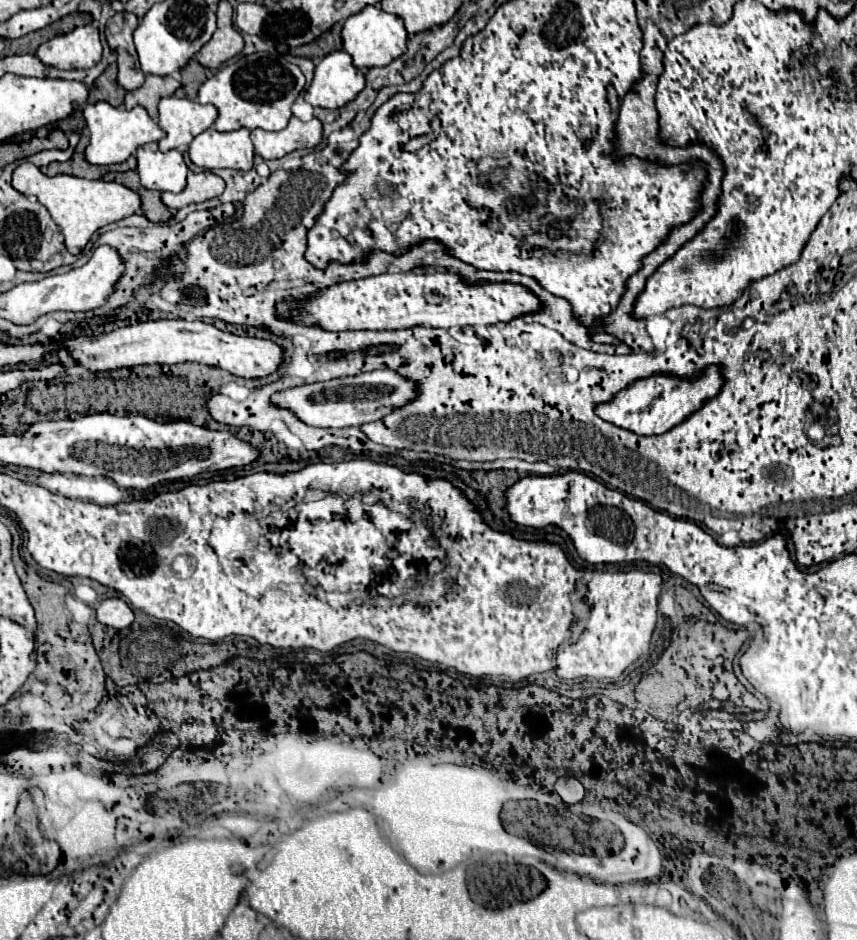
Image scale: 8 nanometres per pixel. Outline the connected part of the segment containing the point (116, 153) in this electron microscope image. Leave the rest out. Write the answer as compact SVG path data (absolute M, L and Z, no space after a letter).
M96 102L96 104L86 106L84 118L90 130L90 144L86 146L86 160L98 166L120 164L128 160L128 156L134 154L136 148L148 142L158 142L164 136L164 130L140 106L132 110L120 110L116 106L110 106L108 102Z

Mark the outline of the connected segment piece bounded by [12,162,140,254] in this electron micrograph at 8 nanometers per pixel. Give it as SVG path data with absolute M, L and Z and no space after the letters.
M22 162L16 166L12 174L12 186L26 196L28 194L36 196L38 202L48 208L52 220L58 224L58 228L66 238L66 248L70 254L80 254L82 248L88 244L90 236L98 228L110 222L118 222L126 216L132 216L140 208L140 196L118 182L86 180L86 178L68 176L68 174L46 176L32 162Z

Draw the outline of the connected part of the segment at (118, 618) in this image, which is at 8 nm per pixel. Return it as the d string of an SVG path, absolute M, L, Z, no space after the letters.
M108 598L108 600L102 600L96 606L96 618L104 626L126 628L126 626L130 626L134 622L134 612L130 610L130 606L124 600Z

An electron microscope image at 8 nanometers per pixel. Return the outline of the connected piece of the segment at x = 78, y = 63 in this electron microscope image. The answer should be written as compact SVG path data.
M94 24L78 26L68 34L58 34L52 40L40 44L36 56L54 68L92 68L102 58L100 32Z

